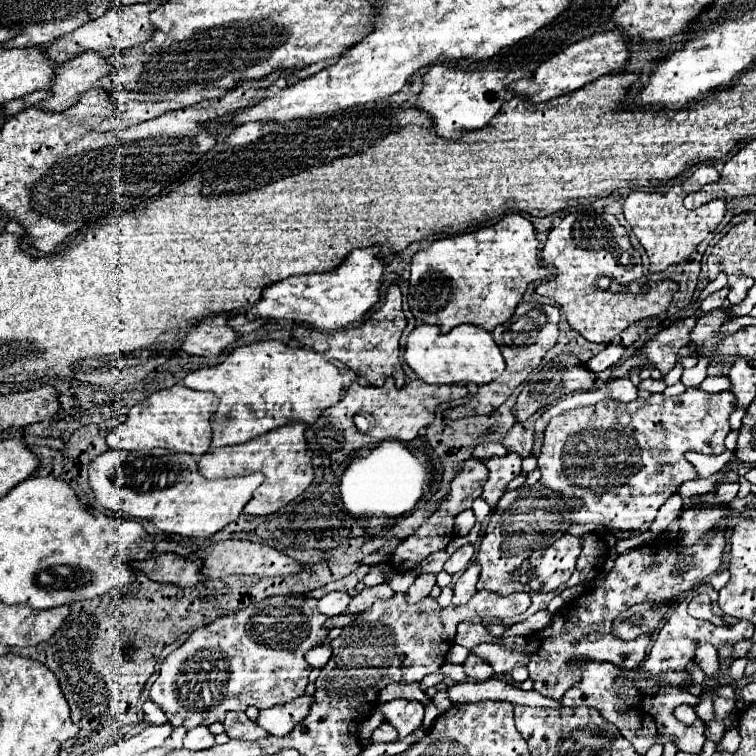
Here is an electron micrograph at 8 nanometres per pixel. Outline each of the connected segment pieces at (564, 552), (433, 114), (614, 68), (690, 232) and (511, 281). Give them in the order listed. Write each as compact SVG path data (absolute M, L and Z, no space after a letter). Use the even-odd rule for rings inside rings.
M563 533L553 545L533 551L529 563L531 567L535 567L537 577L529 581L529 587L533 591L557 591L559 587L563 587L575 569L581 545L581 537Z
M433 65L423 77L423 89L415 101L415 109L429 115L433 121L431 131L445 139L459 139L469 131L483 129L501 103L507 99L507 88L512 82L508 74L512 69L459 71L447 65Z
M611 31L599 33L599 35L593 35L589 39L583 39L583 41L569 45L561 53L553 55L549 61L541 63L531 79L521 79L521 81L513 83L509 89L511 89L511 95L521 95L521 97L527 97L533 103L543 103L551 97L571 93L575 89L595 81L601 75L617 73L619 69L623 69L627 59L629 59L629 49L625 45L623 35L611 33Z
M699 165L699 169L691 177L669 187L669 191L665 191L665 193L631 191L627 195L627 199L623 203L623 215L625 215L627 223L631 225L635 237L639 239L641 247L649 255L649 261L651 261L649 271L651 273L659 273L659 271L665 271L673 263L681 263L721 223L721 219L725 215L723 201L711 201L693 211L683 207L683 199L687 193L699 191L703 185L713 183L717 179L719 179L719 173L711 165Z
M519 213L471 233L437 239L411 259L409 309L415 319L439 325L443 333L459 323L493 331L513 315L531 281L551 277L551 271L539 263L537 251L533 223Z

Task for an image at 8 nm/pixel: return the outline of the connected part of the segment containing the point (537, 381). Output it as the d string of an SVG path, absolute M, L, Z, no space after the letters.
M561 353L555 359L551 359L549 363L543 363L539 369L535 369L529 379L523 383L521 393L517 397L517 403L513 407L513 413L517 417L517 421L527 421L533 413L537 413L539 409L547 407L547 399L555 401L561 397L567 397L569 393L575 391L591 391L595 389L595 373L589 371L575 353Z

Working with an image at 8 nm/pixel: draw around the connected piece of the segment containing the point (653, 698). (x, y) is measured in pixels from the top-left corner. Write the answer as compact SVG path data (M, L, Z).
M587 663L581 681L575 683L563 695L561 703L567 707L587 705L587 707L597 709L601 717L613 723L640 755L645 754L653 743L667 743L669 737L675 739L677 749L689 751L689 753L701 753L703 743L705 743L703 721L697 721L695 725L685 725L674 716L674 709L679 705L696 706L700 699L689 693L684 685L665 686L659 687L655 683L645 683L641 679L627 681L627 677L621 677L611 663Z

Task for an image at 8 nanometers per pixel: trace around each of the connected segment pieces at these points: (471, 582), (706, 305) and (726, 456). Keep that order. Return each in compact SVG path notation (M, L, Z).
M471 563L463 573L461 577L457 579L455 587L453 587L453 603L455 605L461 605L461 603L467 603L471 595L475 595L475 583L479 579L479 565L477 563Z
M723 287L721 291L715 291L715 293L711 293L703 303L701 303L701 309L703 309L703 313L707 313L707 311L711 311L711 309L717 309L717 307L723 307L725 305L725 299L727 299L727 287Z
M687 452L685 458L695 467L699 478L709 478L722 469L732 458L733 453L723 452L720 455L703 455Z

